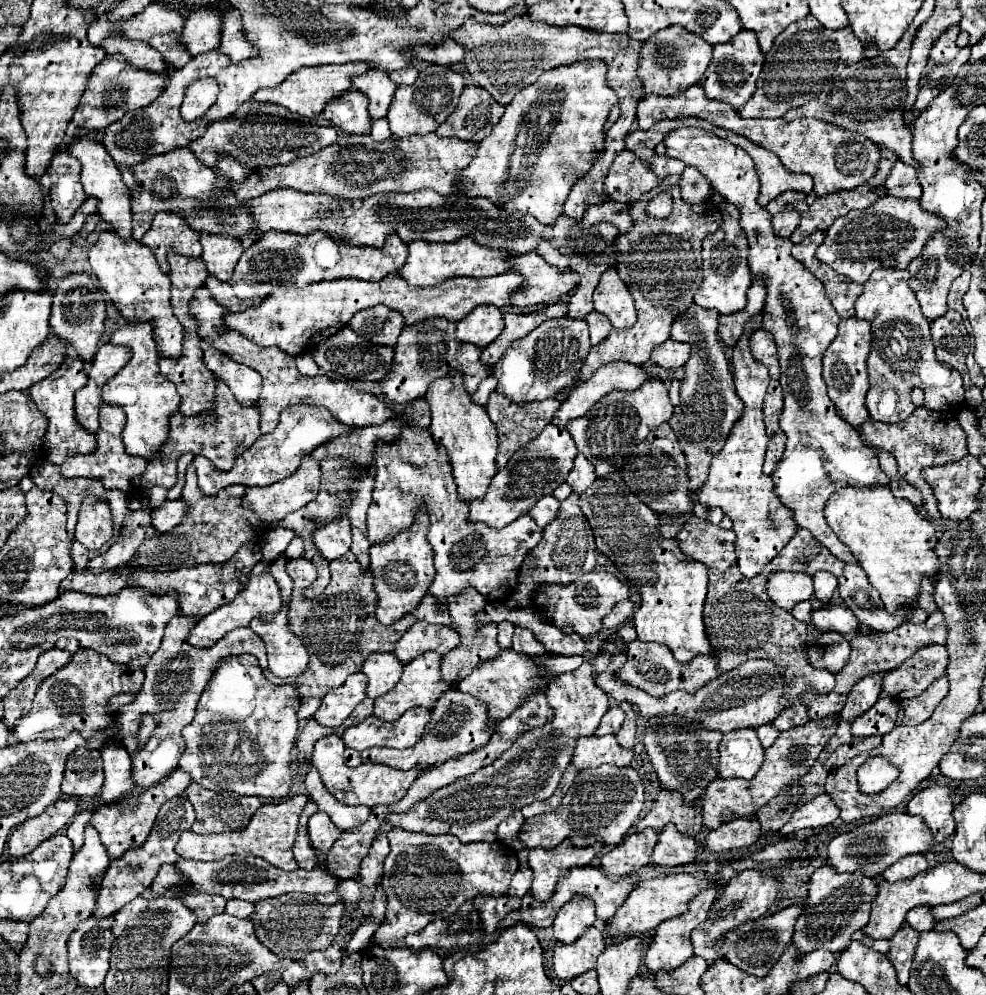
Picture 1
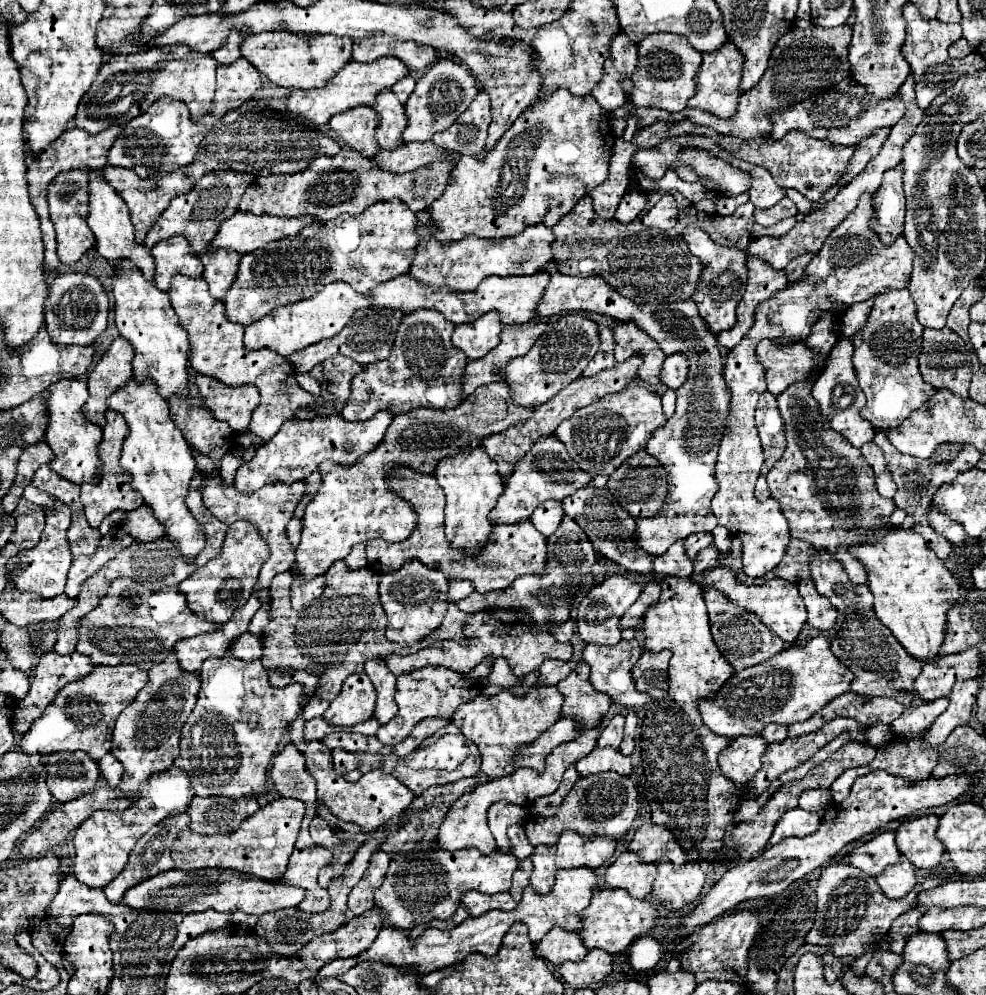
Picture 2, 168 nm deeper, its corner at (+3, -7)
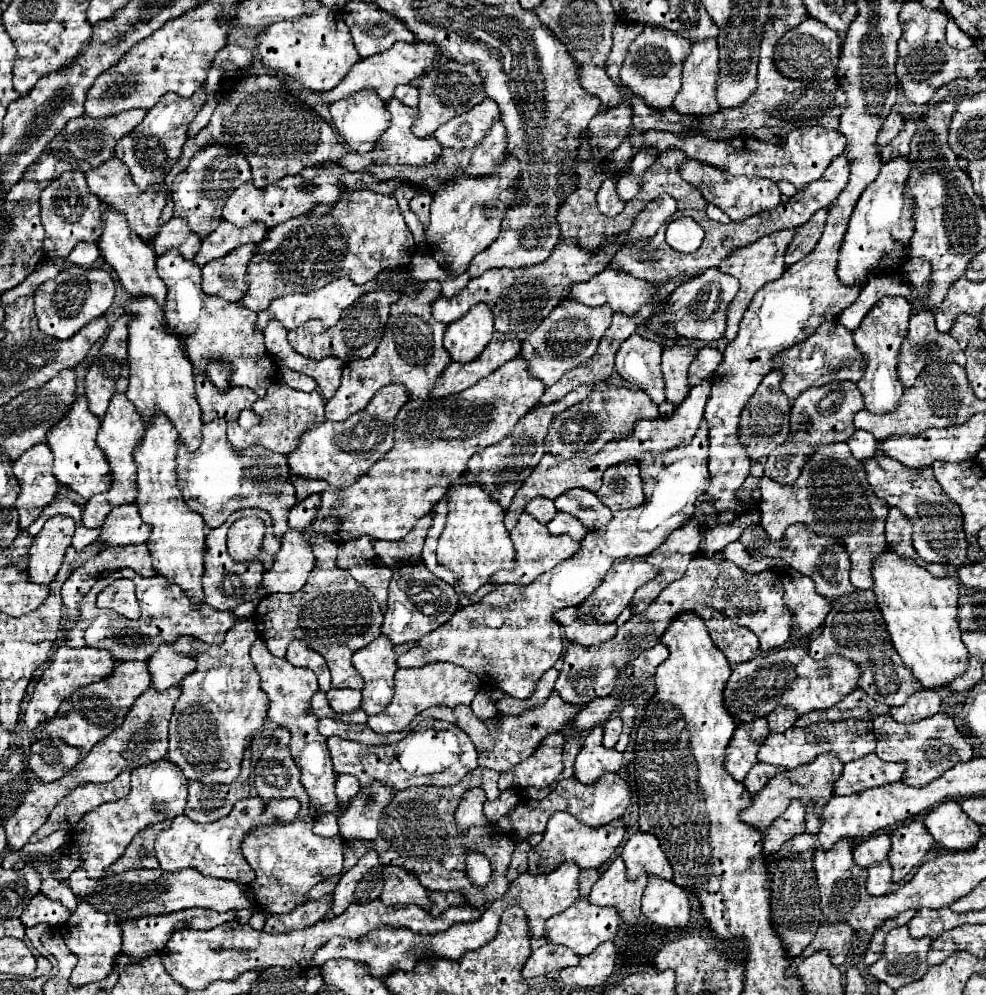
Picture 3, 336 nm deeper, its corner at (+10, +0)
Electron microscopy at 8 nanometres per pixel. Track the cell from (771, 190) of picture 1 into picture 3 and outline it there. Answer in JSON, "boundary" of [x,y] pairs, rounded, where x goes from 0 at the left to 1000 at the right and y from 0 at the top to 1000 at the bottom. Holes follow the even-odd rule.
{"boundary":[[[698,160],[696,164],[692,164],[692,178],[706,186],[714,200],[722,206],[728,206],[742,222],[755,222],[771,212],[777,212],[777,210],[785,210],[787,206],[791,206],[791,190],[785,182],[781,180],[773,180],[773,178],[759,178],[759,176],[740,176],[738,172],[732,172],[728,168],[720,168],[718,164],[708,164],[704,160]]]}

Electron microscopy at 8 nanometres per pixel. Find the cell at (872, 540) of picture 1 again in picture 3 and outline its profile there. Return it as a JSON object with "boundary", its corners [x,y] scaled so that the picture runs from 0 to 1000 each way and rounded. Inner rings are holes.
{"boundary":[[[897,554],[884,570],[886,580],[886,596],[890,602],[890,610],[897,618],[899,632],[903,636],[905,648],[915,660],[915,666],[925,674],[929,686],[933,686],[937,692],[953,692],[961,690],[970,680],[978,678],[982,672],[982,652],[976,646],[974,630],[972,630],[972,586],[963,580],[947,580],[937,570],[929,568],[925,562],[915,562],[907,558],[905,554]]]}

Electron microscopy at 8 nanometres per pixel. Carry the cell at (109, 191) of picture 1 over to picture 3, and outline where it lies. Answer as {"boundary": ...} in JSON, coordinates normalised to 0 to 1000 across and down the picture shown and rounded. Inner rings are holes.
{"boundary":[[[103,208],[103,238],[99,242],[99,248],[103,252],[105,262],[118,272],[122,284],[126,290],[138,301],[138,298],[154,298],[162,309],[166,309],[168,303],[168,284],[158,274],[158,254],[144,242],[140,236],[136,236],[128,224],[126,216],[120,216],[120,212],[112,208]]]}

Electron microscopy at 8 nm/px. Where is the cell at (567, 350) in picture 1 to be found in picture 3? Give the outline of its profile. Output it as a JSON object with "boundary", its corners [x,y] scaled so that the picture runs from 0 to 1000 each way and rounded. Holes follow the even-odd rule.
{"boundary":[[[588,303],[568,305],[529,345],[529,357],[535,361],[538,377],[552,383],[554,389],[562,387],[574,373],[586,369],[586,365],[592,365],[594,361],[598,361],[598,357],[602,357],[611,337],[619,329],[619,323],[621,311],[617,305],[609,309],[596,309]]]}

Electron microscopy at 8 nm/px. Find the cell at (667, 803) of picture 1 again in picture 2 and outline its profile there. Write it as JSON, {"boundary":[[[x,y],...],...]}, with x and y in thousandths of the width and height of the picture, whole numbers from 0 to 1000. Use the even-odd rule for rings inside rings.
{"boundary":[[[658,826],[646,832],[642,844],[638,846],[638,854],[646,856],[652,866],[668,866],[670,862],[678,862],[683,868],[695,868],[695,854],[689,850],[678,830]]]}

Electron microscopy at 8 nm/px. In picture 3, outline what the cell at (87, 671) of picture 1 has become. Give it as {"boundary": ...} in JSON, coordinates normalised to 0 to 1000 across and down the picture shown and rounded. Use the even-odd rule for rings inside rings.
{"boundary":[[[122,666],[120,674],[112,678],[112,682],[103,682],[99,686],[93,686],[91,690],[85,690],[85,694],[79,694],[75,703],[69,703],[75,709],[75,715],[69,721],[55,721],[47,731],[39,731],[34,737],[39,743],[45,741],[59,741],[71,747],[73,751],[79,751],[81,755],[91,755],[97,747],[101,747],[105,741],[110,741],[118,731],[122,731],[134,713],[136,705],[152,690],[152,676],[148,674],[148,666]]]}

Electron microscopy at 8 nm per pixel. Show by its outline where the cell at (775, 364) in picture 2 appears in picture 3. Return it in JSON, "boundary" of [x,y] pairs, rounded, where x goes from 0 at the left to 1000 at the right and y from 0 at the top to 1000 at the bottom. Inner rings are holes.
{"boundary":[[[846,321],[834,325],[830,333],[822,337],[822,341],[809,345],[809,349],[803,349],[789,357],[789,361],[785,361],[785,369],[793,369],[793,393],[801,399],[801,403],[805,403],[813,393],[822,389],[832,389],[844,383],[870,385],[870,381],[874,381],[876,377],[878,363],[864,343],[864,333],[860,333],[858,329],[854,329],[854,325],[850,325],[850,321]]]}

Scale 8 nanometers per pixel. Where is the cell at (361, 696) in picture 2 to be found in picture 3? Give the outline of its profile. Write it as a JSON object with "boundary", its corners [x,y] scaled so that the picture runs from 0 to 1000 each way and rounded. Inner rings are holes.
{"boundary":[[[335,692],[333,694],[333,705],[335,705],[335,711],[339,711],[339,715],[355,717],[359,713],[365,713],[365,703],[367,703],[367,696],[363,692]]]}

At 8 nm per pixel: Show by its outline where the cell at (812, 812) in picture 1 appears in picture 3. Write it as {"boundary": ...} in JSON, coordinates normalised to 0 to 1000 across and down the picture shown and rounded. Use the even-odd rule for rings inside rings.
{"boundary":[[[803,807],[779,833],[775,839],[775,853],[779,857],[789,857],[797,845],[815,837],[815,811],[811,807]]]}

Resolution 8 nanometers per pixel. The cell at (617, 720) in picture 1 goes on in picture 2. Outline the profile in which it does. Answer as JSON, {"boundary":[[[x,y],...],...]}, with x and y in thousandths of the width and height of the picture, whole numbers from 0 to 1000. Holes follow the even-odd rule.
{"boundary":[[[630,718],[622,720],[620,724],[616,724],[614,732],[610,734],[610,740],[605,744],[605,750],[620,750],[620,752],[628,752],[630,744],[632,744],[632,728],[634,728],[634,722]]]}

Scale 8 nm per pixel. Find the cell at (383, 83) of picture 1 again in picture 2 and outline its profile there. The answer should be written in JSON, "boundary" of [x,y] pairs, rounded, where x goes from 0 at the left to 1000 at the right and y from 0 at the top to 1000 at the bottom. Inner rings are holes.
{"boundary":[[[386,90],[380,96],[378,111],[384,115],[380,139],[386,149],[401,149],[407,145],[407,131],[411,129],[411,111],[397,90]]]}

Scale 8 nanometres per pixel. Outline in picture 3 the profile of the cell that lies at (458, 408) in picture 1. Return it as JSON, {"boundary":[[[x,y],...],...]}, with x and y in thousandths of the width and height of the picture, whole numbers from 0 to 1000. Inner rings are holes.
{"boundary":[[[481,485],[458,487],[454,524],[444,544],[444,566],[460,576],[467,596],[481,598],[507,572],[521,572],[523,554],[511,530],[511,514]]]}

